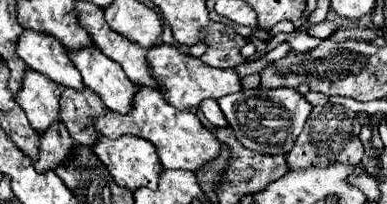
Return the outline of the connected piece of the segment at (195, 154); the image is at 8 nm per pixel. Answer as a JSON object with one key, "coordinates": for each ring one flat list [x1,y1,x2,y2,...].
{"coordinates":[[138,87,134,93,130,111,126,115,116,111,104,111,102,115,94,117,94,127,100,135,116,139,118,135,138,135,148,139,160,157,164,169,188,169,196,171,206,161,214,159,220,153,218,139,200,123,200,119,192,111,178,111,164,101,158,89,152,87]]}

